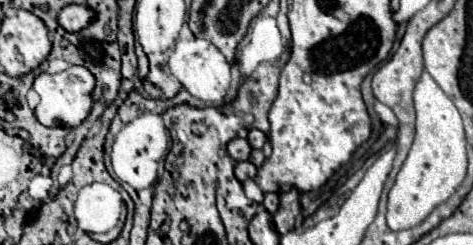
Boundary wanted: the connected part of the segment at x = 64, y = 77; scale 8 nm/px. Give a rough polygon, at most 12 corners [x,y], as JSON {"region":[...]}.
{"region":[[84,66],[42,72],[36,118],[74,128],[92,110],[94,74]]}

